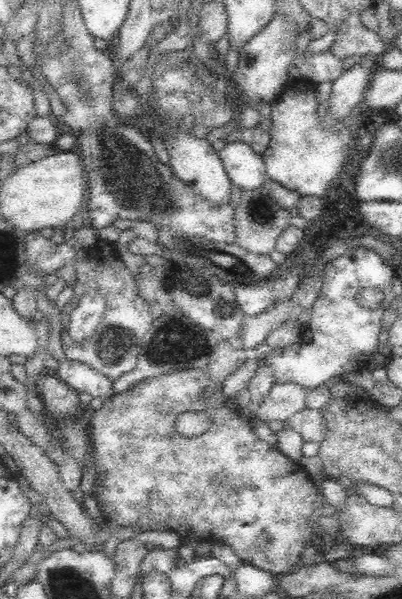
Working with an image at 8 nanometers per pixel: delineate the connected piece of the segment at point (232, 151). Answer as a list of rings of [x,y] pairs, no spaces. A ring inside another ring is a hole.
[[[243,141],[227,143],[219,151],[219,159],[225,167],[227,177],[233,181],[233,187],[239,187],[241,191],[255,191],[267,181],[263,155],[253,151],[253,147]]]

